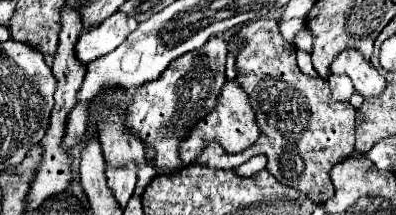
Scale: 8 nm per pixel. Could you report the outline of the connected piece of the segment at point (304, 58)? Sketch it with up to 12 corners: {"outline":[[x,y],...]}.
{"outline":[[297,49],[297,65],[303,73],[317,77],[311,55]]}

